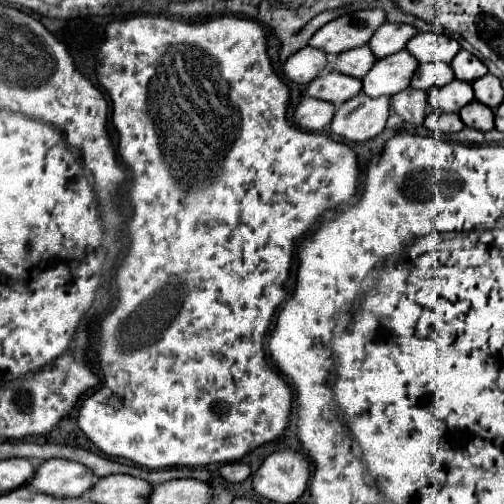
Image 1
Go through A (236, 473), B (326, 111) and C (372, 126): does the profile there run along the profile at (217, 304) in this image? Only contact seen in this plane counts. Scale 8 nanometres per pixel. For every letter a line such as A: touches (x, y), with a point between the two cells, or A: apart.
A: touches (230, 461)
B: touches (306, 130)
C: touches (339, 139)

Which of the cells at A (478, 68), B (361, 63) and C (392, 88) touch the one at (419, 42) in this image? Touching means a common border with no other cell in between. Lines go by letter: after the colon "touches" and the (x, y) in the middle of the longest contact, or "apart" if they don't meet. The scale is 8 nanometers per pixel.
A: touches (455, 54)
B: apart
C: touches (412, 55)

